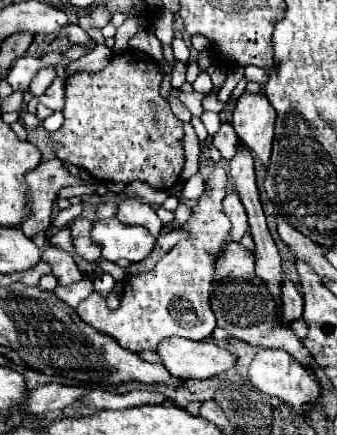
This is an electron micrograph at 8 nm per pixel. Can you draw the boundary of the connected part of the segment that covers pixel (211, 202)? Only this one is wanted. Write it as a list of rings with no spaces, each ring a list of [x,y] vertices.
[[[210,137],[206,139],[206,147],[200,155],[200,173],[210,189],[198,199],[198,205],[192,209],[192,217],[182,229],[188,231],[188,239],[176,243],[176,247],[158,261],[158,265],[136,277],[130,277],[124,285],[124,293],[116,311],[106,307],[106,301],[92,291],[88,299],[84,299],[76,313],[88,323],[94,325],[98,331],[114,337],[124,349],[128,351],[156,351],[158,343],[168,337],[184,337],[190,341],[204,341],[212,335],[216,327],[216,317],[210,311],[208,289],[212,285],[212,271],[216,257],[220,255],[222,247],[230,241],[230,221],[222,213],[222,199],[226,195],[226,169],[214,165],[210,159]]]

